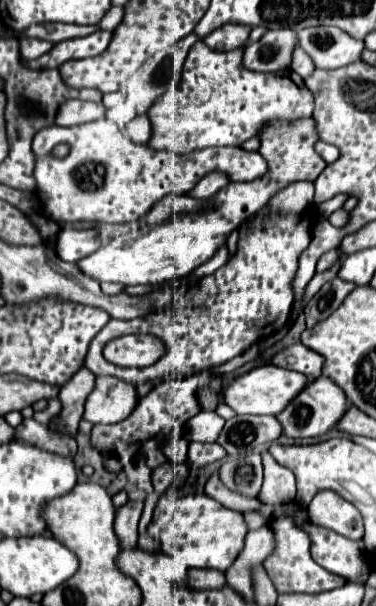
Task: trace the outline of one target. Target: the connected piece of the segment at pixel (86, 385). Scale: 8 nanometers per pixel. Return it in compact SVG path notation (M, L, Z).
M84 366L80 368L80 372L76 372L76 376L72 376L72 380L68 380L68 384L60 388L60 394L58 394L62 402L60 416L66 424L64 434L74 436L78 432L78 422L82 420L82 414L84 414L84 402L94 386L96 386L94 376Z

